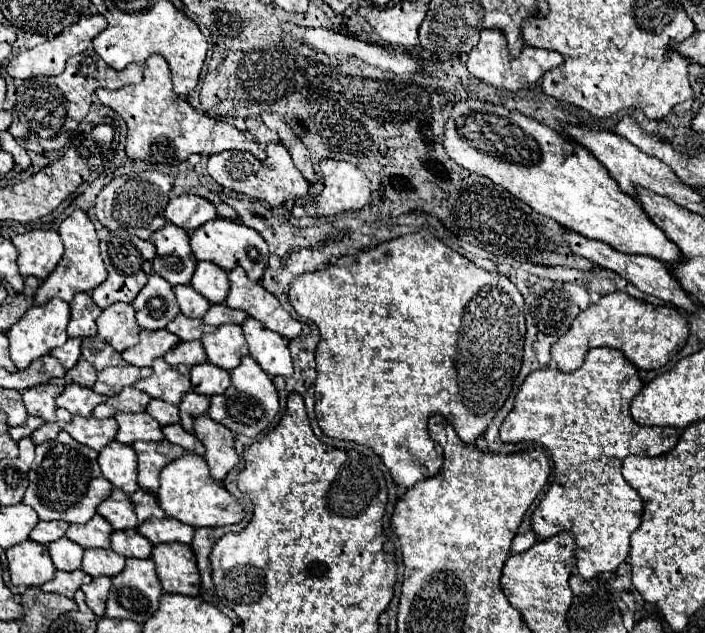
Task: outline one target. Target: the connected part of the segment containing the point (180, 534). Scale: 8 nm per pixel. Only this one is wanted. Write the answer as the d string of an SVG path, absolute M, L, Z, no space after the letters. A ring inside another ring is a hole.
M156 518L156 520L146 520L136 528L142 536L146 536L152 544L160 542L184 542L190 544L194 528L174 520L174 518Z

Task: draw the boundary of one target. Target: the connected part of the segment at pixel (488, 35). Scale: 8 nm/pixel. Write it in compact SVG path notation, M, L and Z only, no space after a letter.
M484 30L480 34L480 42L470 50L468 60L466 60L468 72L472 76L476 76L478 80L482 80L494 88L504 88L510 92L518 92L526 86L536 84L544 76L544 72L558 68L560 64L562 64L562 56L558 52L538 50L538 48L530 48L530 46L526 46L518 58L512 58L506 48L506 38L502 36L500 30Z

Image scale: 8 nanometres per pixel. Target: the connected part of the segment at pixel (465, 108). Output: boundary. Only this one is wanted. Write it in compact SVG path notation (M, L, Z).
M474 98L462 100L454 106L452 116L446 124L444 148L448 156L460 166L490 178L494 184L506 188L510 194L516 194L518 200L526 202L536 212L548 218L554 218L558 224L562 224L572 232L610 244L612 248L624 254L652 256L668 266L676 266L678 262L684 262L684 256L678 250L678 246L666 238L666 234L646 216L644 208L632 196L620 190L620 186L608 174L608 170L584 146L566 142L552 128L542 126L540 122L526 118L520 112L510 112L504 106L496 106L496 104L474 100Z

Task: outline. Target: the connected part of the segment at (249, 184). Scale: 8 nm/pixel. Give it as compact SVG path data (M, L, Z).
M280 144L280 148L272 148L272 152L268 152L268 158L264 162L260 162L258 158L254 158L248 152L212 154L208 160L208 174L220 186L234 190L234 192L240 192L240 194L246 194L254 200L264 200L270 206L282 206L288 200L304 198L308 194L308 188L310 188L306 178L292 164L292 158L282 144Z

